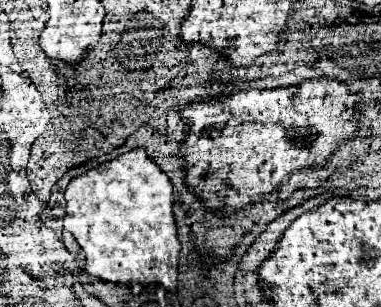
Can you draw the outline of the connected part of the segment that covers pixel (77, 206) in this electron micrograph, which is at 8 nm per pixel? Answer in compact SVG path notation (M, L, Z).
M132 149L108 163L102 163L96 169L90 169L86 175L72 179L64 197L66 197L64 229L76 237L78 245L86 253L86 273L102 281L120 285L158 283L164 285L164 289L168 291L176 289L180 241L172 213L174 205L172 183L160 171L160 167L148 159L144 149Z

